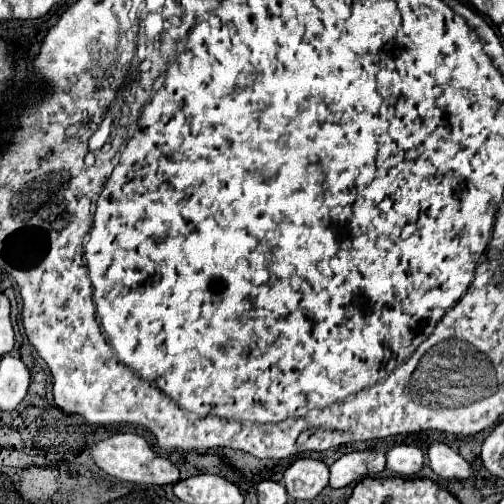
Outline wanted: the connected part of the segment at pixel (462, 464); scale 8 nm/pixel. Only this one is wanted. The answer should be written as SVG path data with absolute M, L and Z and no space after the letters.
M434 443L428 449L428 465L446 481L466 481L472 475L470 463L444 443Z

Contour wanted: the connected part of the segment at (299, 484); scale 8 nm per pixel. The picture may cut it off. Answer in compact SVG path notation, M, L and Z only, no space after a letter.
M296 459L284 473L284 487L294 499L314 499L328 485L328 467L316 459Z

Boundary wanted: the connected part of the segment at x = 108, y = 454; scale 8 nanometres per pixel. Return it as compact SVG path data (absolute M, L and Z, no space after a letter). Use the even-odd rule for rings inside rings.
M118 433L110 439L98 441L92 447L92 457L102 471L106 471L108 475L112 475L120 481L130 481L130 483L138 483L138 485L172 485L180 479L178 467L168 457L156 455L150 449L150 445L146 443L146 439L136 433Z

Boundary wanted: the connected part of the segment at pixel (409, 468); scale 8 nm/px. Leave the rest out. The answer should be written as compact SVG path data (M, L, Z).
M414 445L392 447L386 453L386 457L388 457L386 469L400 477L418 477L426 463L426 455L422 453L422 449L418 449Z

